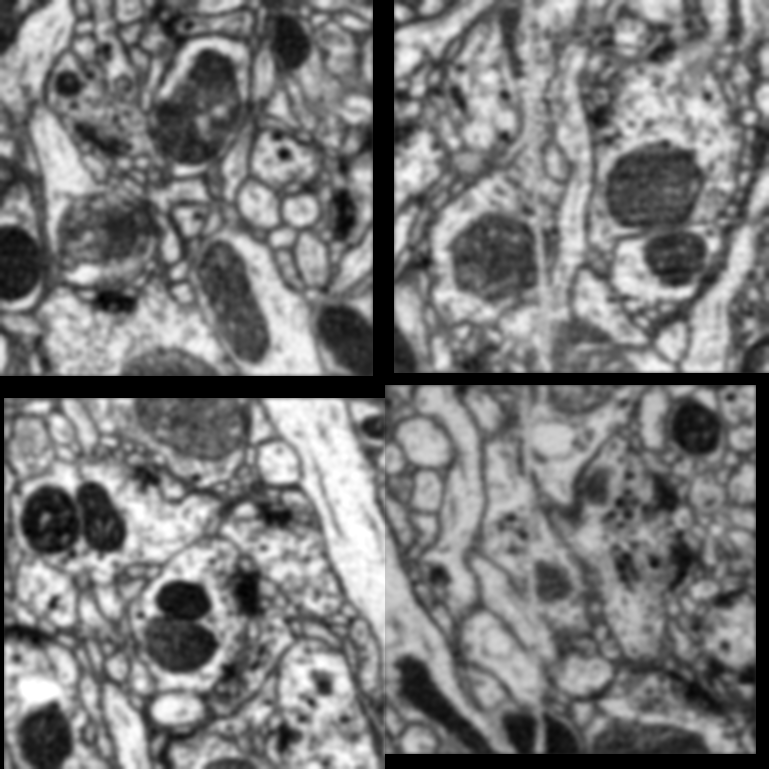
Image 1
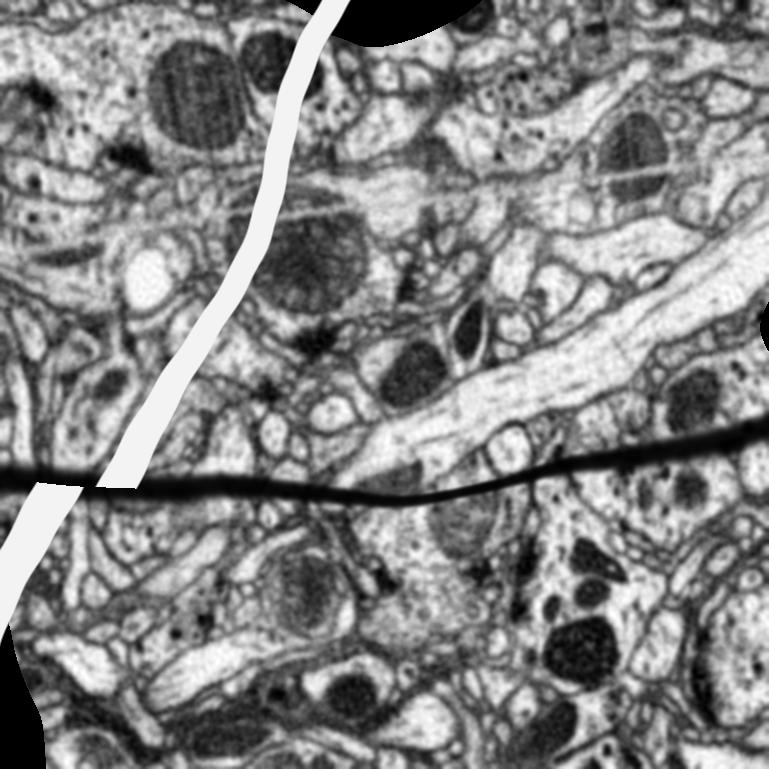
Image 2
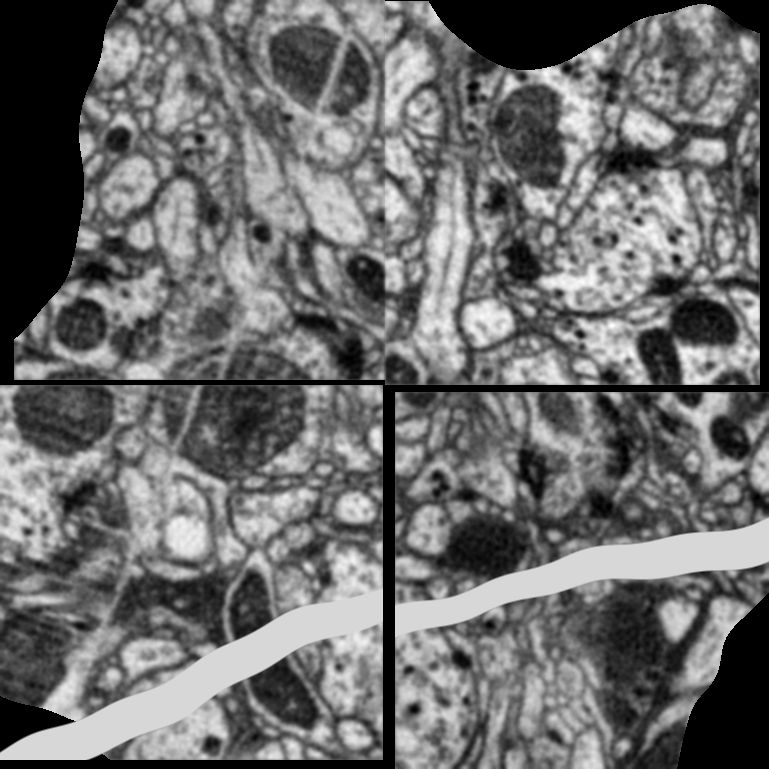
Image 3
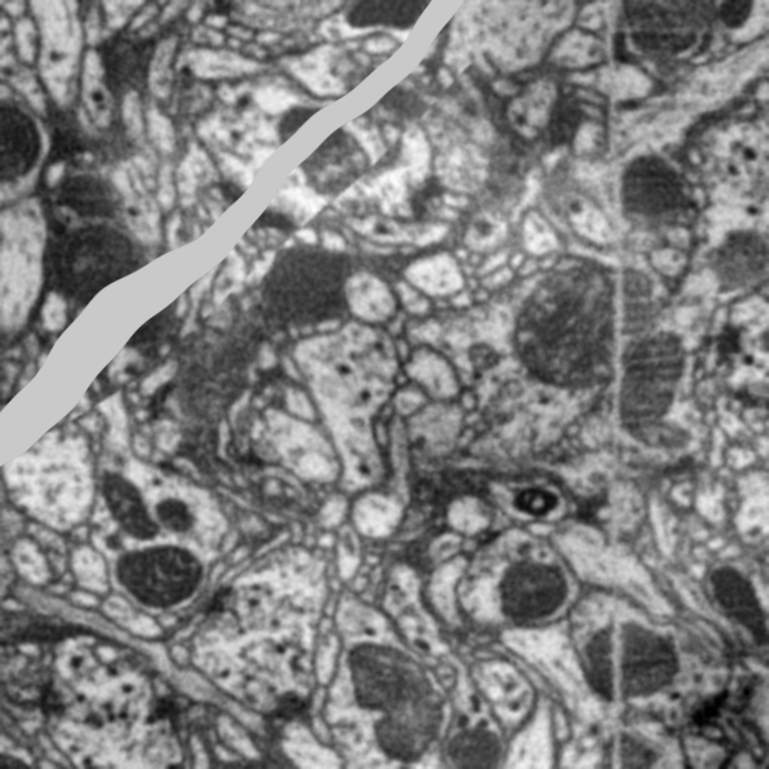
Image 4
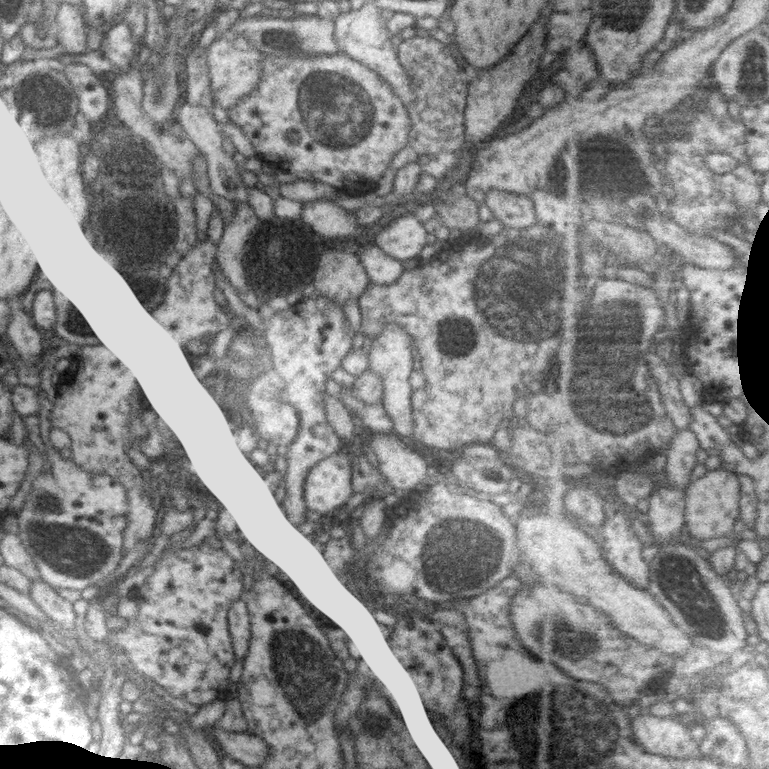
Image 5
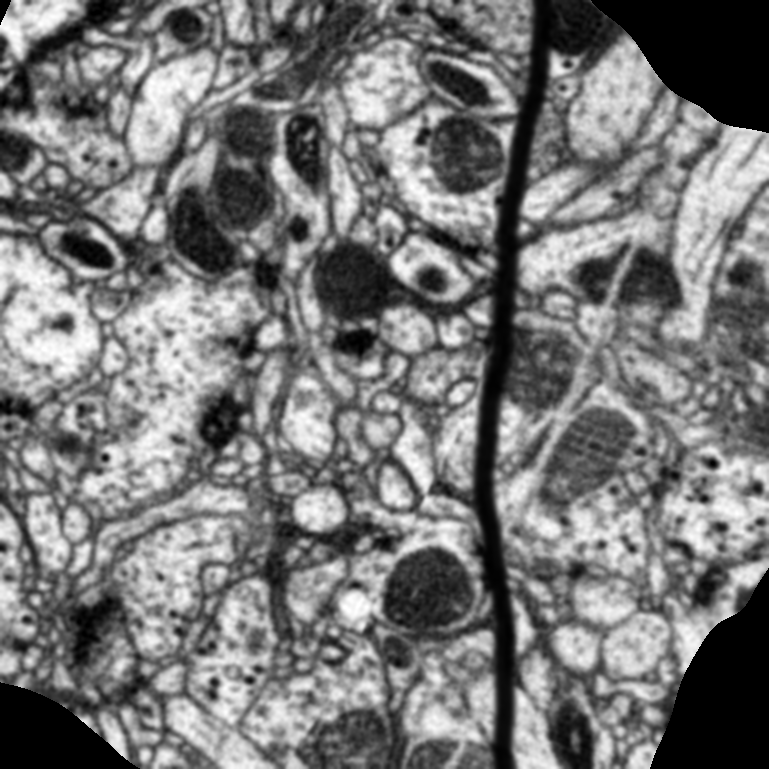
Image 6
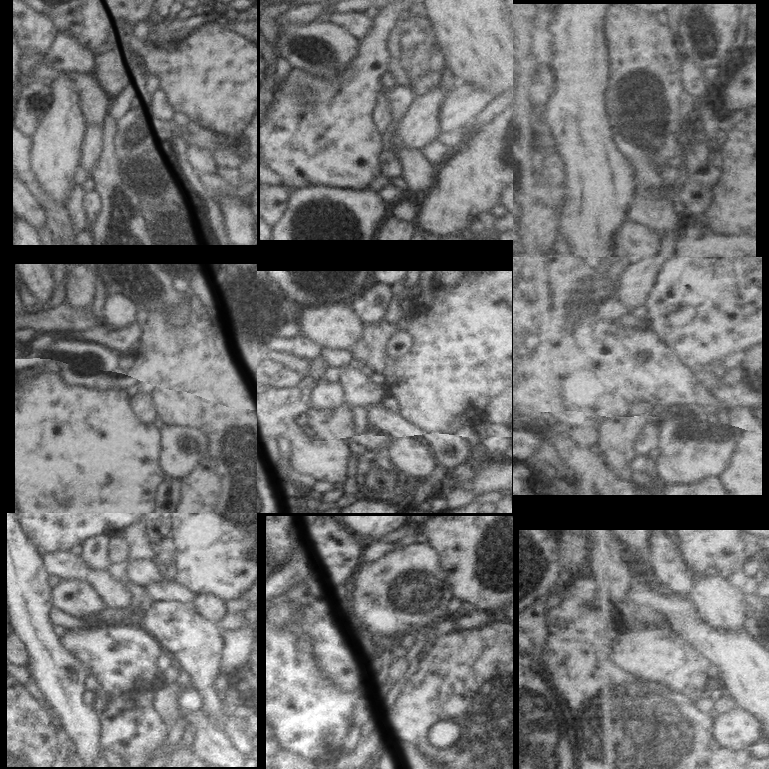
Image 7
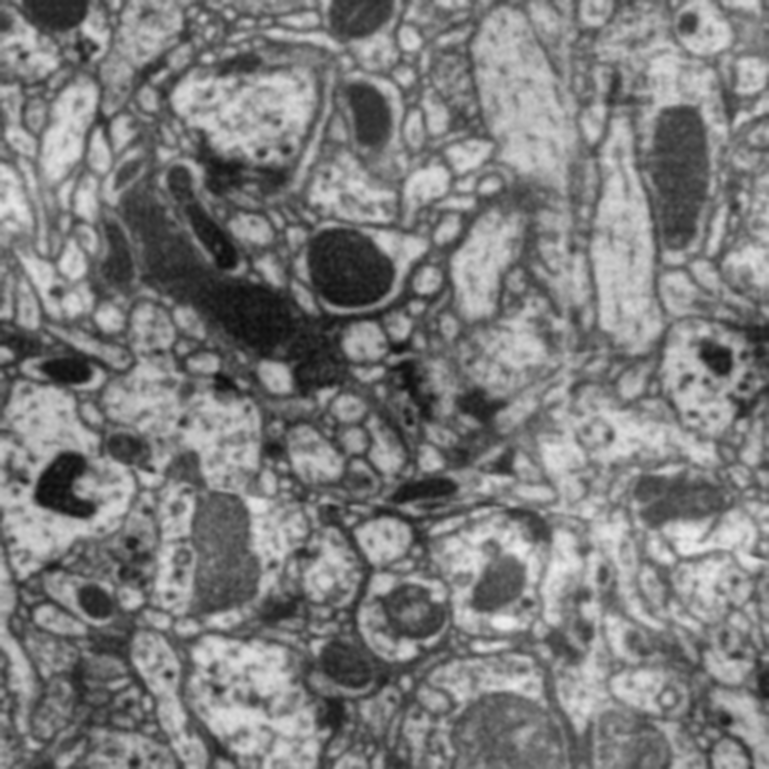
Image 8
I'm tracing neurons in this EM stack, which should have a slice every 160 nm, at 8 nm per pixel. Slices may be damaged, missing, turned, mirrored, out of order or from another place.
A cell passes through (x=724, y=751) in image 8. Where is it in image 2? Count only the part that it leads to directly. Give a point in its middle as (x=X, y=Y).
(x=727, y=98)

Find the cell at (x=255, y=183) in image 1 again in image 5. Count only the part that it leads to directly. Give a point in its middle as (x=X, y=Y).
(x=339, y=277)

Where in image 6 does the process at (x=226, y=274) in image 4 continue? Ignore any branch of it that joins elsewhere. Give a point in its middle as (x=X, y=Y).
(x=313, y=321)

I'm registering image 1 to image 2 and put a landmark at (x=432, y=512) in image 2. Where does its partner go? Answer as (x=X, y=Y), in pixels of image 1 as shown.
(x=185, y=363)

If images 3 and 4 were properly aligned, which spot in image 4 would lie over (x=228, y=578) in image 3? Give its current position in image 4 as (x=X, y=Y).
(x=513, y=157)

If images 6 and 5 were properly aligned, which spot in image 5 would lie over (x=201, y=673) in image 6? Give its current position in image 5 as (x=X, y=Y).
(x=266, y=705)

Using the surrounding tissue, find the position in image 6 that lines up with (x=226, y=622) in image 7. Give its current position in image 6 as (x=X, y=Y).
(x=89, y=548)

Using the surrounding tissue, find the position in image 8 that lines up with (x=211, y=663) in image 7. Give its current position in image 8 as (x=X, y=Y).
(x=174, y=687)

